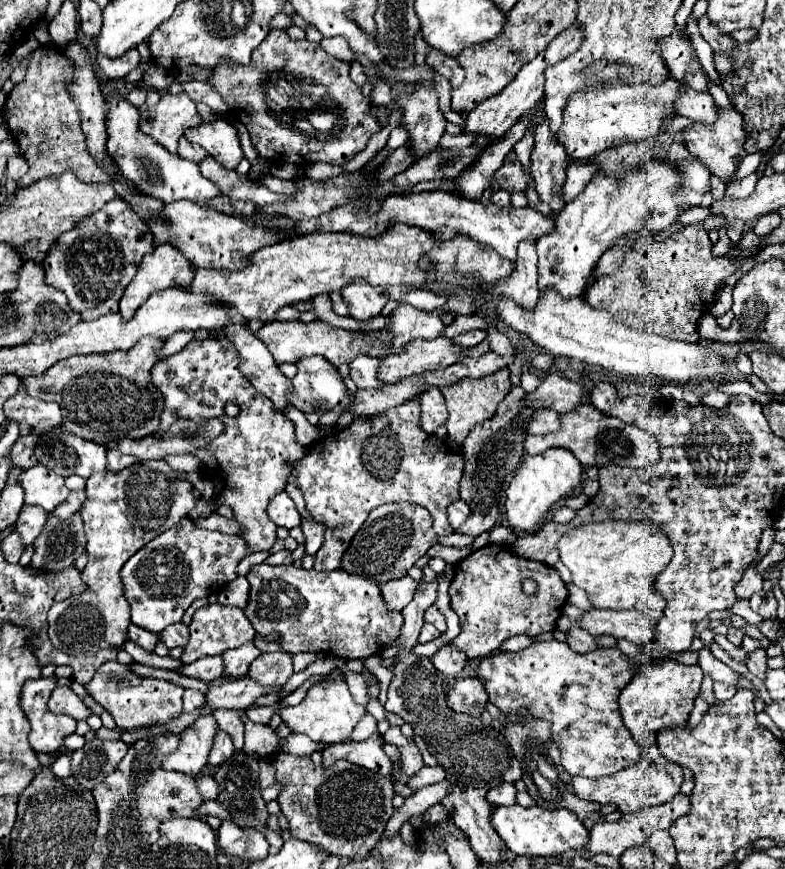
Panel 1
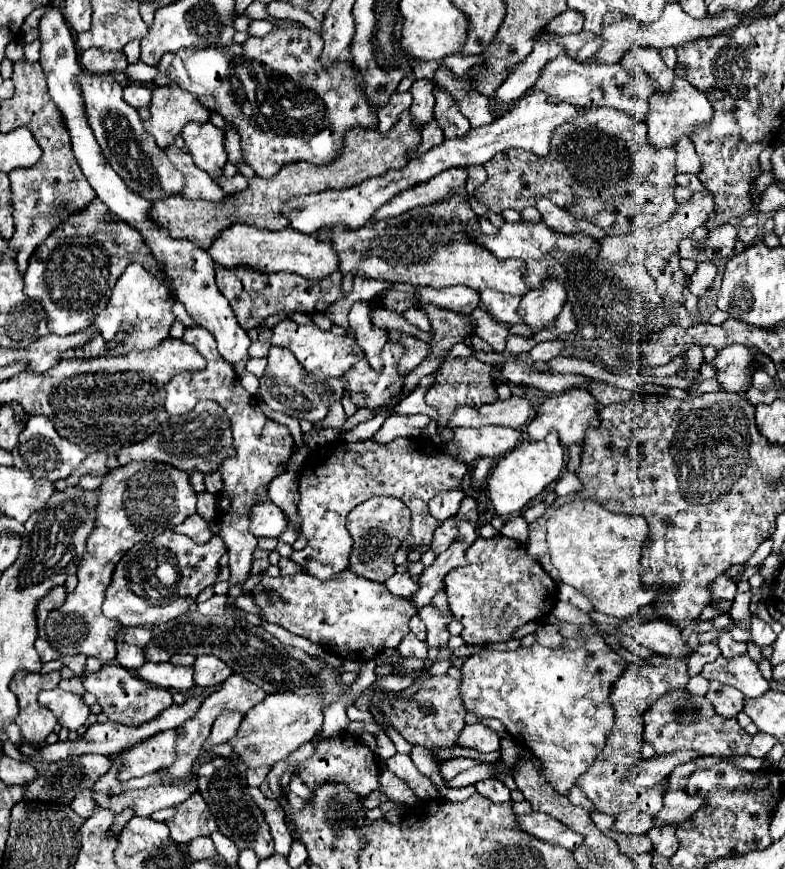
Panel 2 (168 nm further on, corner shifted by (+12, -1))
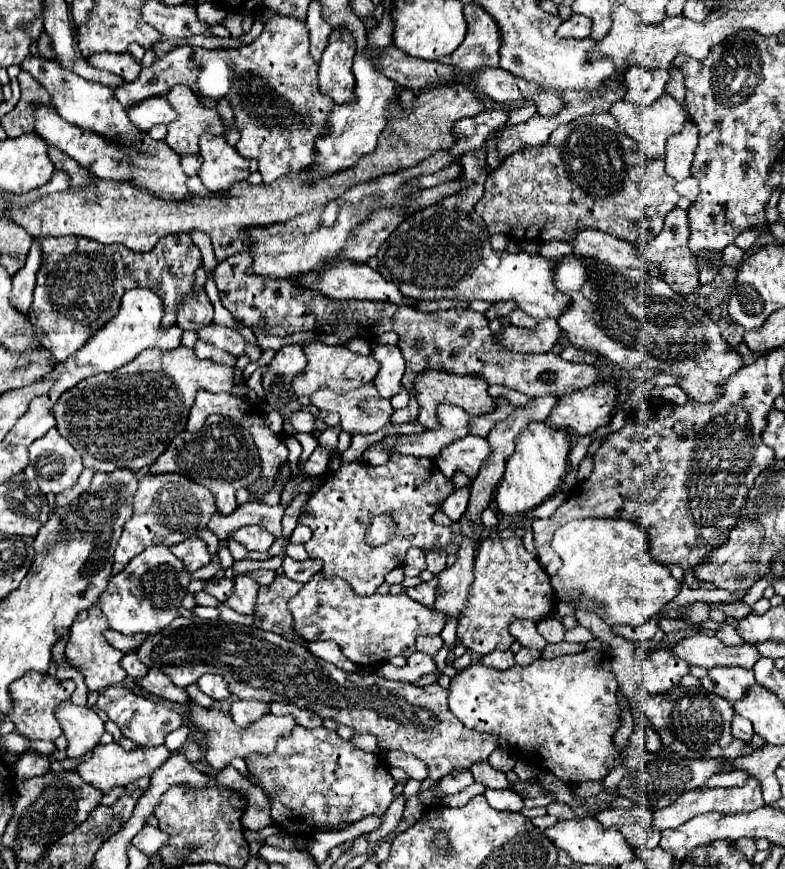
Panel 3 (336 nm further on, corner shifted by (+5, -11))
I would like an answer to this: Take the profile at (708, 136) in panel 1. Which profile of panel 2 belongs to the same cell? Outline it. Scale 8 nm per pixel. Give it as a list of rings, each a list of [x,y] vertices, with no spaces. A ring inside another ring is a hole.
[[[675,78],[673,90],[653,96],[649,100],[649,116],[647,116],[649,142],[657,148],[673,148],[679,138],[691,136],[693,130],[697,130],[699,126],[707,126],[711,118],[713,118],[713,106],[705,98],[705,94],[699,92],[685,78]]]

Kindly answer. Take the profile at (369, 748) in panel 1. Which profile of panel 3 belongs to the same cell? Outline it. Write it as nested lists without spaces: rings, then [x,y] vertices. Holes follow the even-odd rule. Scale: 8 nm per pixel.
[[[296,726],[288,736],[282,736],[270,754],[248,754],[246,764],[252,776],[260,780],[264,792],[272,796],[272,822],[292,836],[310,836],[320,830],[336,828],[342,822],[354,824],[364,816],[382,816],[394,800],[396,780],[388,772],[388,764],[382,756],[354,748],[350,742],[342,740],[334,730],[326,726],[304,728]]]

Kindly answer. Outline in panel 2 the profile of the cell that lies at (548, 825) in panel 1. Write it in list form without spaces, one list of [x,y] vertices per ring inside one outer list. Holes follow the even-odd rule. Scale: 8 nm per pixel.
[[[543,812],[521,814],[515,818],[515,822],[517,822],[517,828],[521,828],[525,834],[535,836],[537,840],[547,842],[547,844],[563,846],[571,852],[575,852],[583,842],[581,834],[569,830],[563,822],[559,822],[557,818],[543,814]]]

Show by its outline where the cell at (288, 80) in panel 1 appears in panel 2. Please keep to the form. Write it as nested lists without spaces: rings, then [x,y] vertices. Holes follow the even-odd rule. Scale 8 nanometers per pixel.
[[[273,28],[267,36],[251,36],[243,44],[229,48],[205,46],[197,50],[177,50],[177,54],[165,54],[159,62],[157,86],[177,84],[181,90],[191,92],[209,112],[219,112],[241,136],[241,148],[245,162],[261,178],[271,178],[285,164],[313,162],[325,166],[337,158],[343,146],[343,138],[353,128],[377,128],[377,110],[365,100],[365,84],[361,72],[351,62],[337,62],[331,68],[321,64],[323,40],[309,28],[283,30]]]

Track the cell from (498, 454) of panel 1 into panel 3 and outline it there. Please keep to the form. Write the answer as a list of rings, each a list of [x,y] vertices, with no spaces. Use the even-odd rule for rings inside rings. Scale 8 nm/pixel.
[[[426,554],[426,570],[432,574],[438,574],[446,568],[446,558],[444,556],[436,556],[436,554]]]

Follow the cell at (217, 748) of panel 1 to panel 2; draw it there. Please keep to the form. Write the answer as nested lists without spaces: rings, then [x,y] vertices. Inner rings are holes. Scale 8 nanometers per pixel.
[[[223,712],[223,714],[219,714],[213,728],[211,728],[209,742],[213,746],[217,746],[217,744],[223,744],[223,742],[231,740],[239,730],[241,720],[243,720],[241,712]]]

